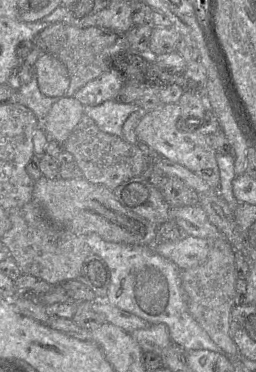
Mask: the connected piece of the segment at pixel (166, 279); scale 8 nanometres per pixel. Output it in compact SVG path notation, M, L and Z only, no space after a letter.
M95 233L88 234L86 240L91 252L101 257L109 268L107 302L146 320L150 325L165 324L172 342L186 351L204 349L224 354L190 314L181 270L175 263L156 253L153 246L109 242Z

